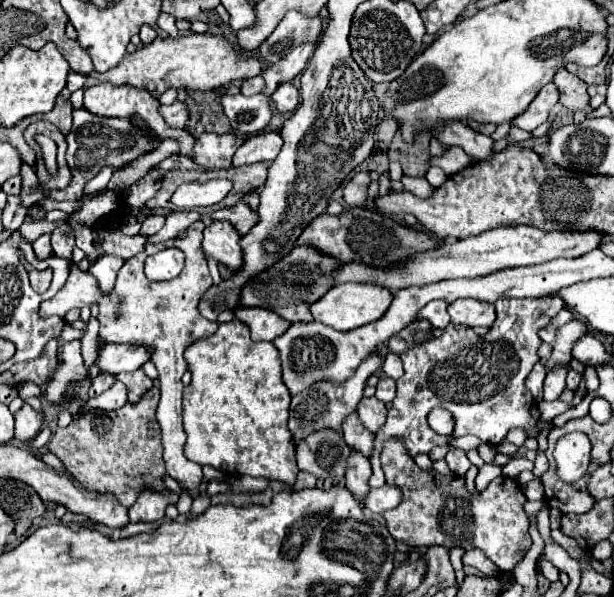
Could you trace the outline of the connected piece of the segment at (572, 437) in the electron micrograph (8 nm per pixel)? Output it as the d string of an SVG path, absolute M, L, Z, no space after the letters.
M582 432L568 433L559 438L553 452L558 478L566 484L578 482L588 472L590 450L590 440Z

